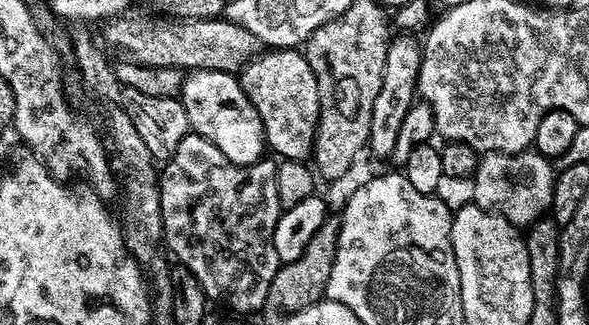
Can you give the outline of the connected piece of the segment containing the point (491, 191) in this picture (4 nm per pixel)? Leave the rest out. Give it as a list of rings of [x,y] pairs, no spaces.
[[[535,150],[521,151],[518,154],[486,151],[480,155],[471,179],[471,200],[481,208],[496,210],[514,226],[527,228],[550,211],[555,180],[552,163]]]

